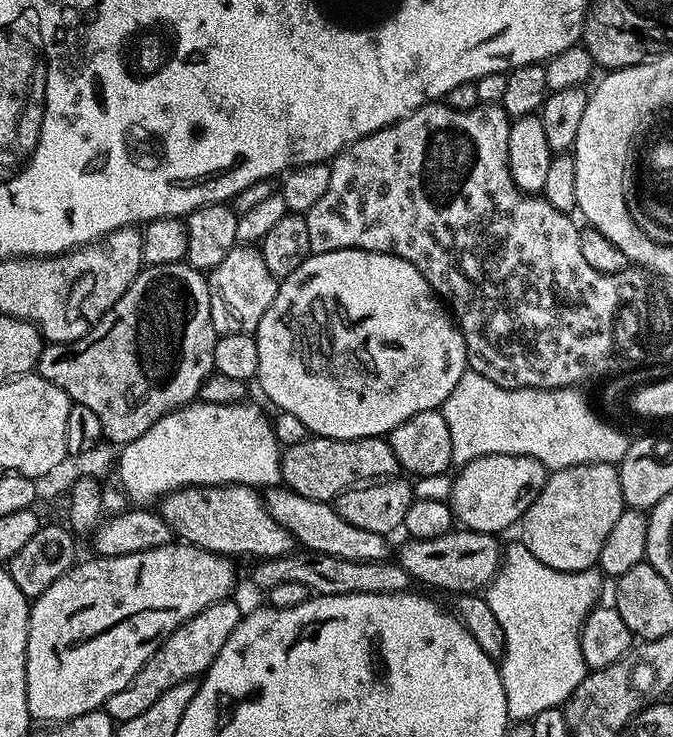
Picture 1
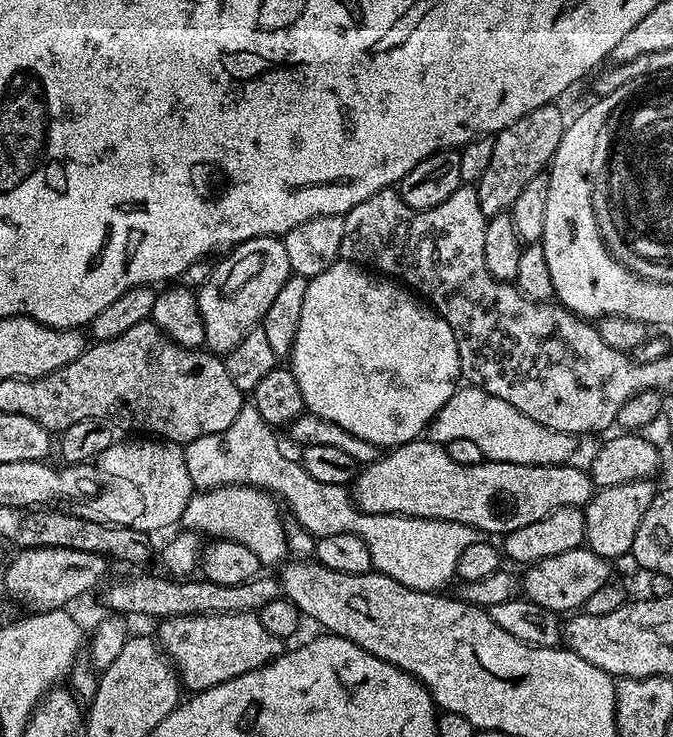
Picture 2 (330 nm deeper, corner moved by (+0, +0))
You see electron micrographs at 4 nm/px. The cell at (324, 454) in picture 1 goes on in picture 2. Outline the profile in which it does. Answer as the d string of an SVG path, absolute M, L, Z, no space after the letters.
M417 438L399 444L397 448L385 451L379 460L375 460L373 464L363 465L357 471L355 480L350 485L353 500L356 501L357 508L362 512L370 514L388 514L398 516L410 516L418 519L438 519L449 520L450 522L464 523L474 527L481 534L487 532L500 532L499 534L507 534L514 530L522 530L522 526L530 526L530 522L538 522L542 518L546 518L550 514L554 514L554 510L559 508L579 508L583 509L588 501L594 495L594 485L591 475L587 471L584 472L580 468L575 468L575 463L569 462L566 464L511 464L510 462L498 462L497 460L489 460L482 464L474 466L462 466L462 462L454 462L454 458L450 458L447 447L443 444L436 444L430 438Z

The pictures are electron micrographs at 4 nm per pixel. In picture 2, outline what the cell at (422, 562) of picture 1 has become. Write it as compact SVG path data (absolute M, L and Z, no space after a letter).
M581 546L574 550L566 550L566 554L554 554L550 558L542 558L536 564L527 565L522 572L522 592L530 602L538 606L546 606L546 610L557 614L572 614L583 609L584 603L594 594L598 594L600 588L605 588L613 579L612 568L607 559L594 554L587 546Z

